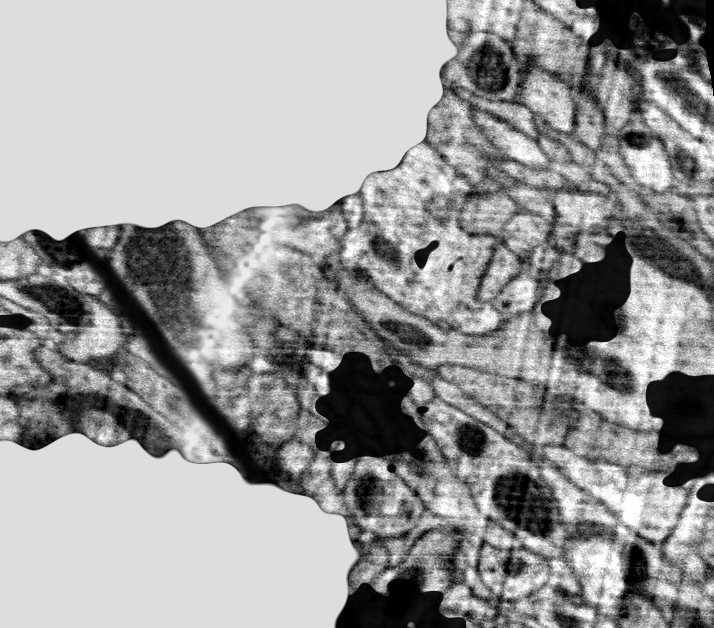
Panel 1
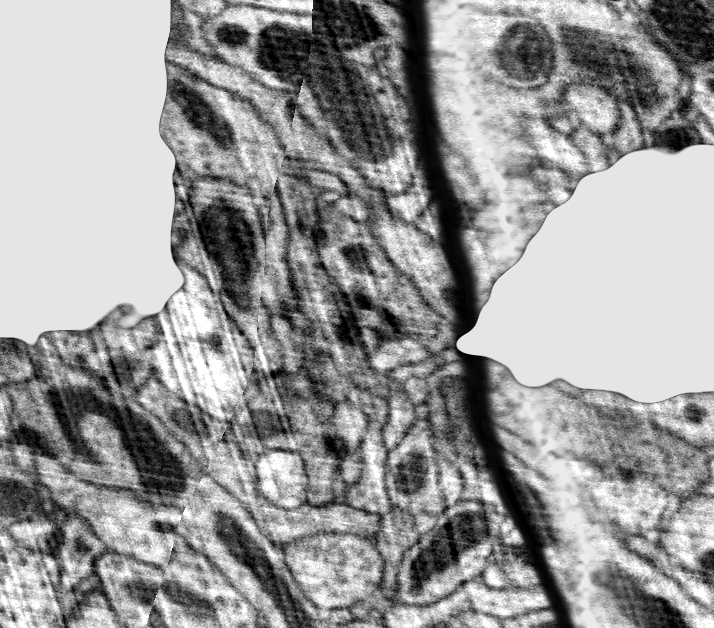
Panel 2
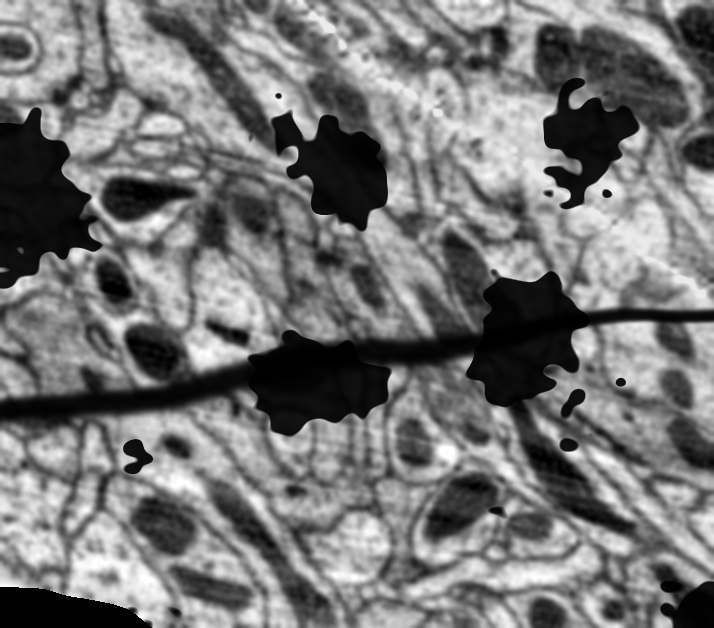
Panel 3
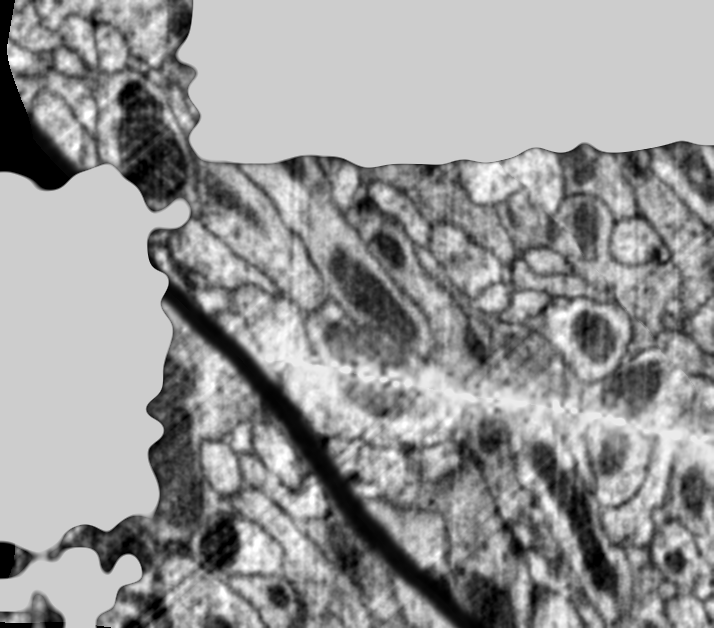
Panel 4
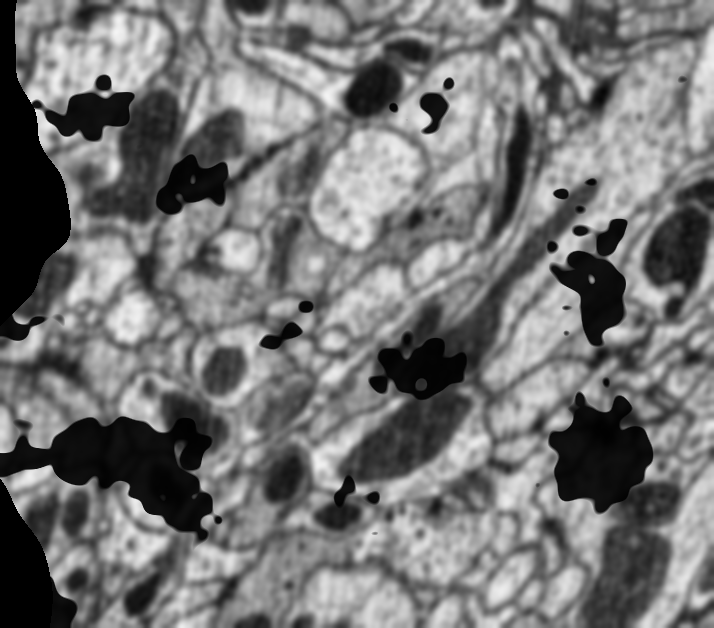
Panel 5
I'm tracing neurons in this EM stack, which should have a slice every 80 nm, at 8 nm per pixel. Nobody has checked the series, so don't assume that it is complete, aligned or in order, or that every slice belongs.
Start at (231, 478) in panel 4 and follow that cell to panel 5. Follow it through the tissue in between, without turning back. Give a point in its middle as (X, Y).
(561, 591)

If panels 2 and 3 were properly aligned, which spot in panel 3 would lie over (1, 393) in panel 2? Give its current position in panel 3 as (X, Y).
(32, 368)

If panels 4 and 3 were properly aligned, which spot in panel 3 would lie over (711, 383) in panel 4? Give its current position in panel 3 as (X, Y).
(421, 544)

